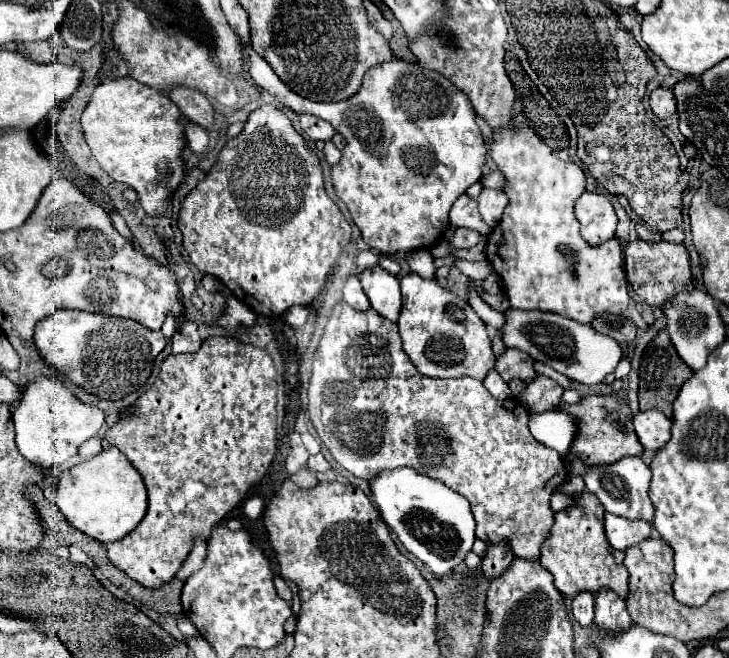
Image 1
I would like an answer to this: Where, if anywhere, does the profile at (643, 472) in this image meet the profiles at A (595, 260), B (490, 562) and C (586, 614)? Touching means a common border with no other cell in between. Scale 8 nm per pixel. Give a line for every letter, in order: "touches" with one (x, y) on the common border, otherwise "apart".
A: apart
B: apart
C: apart

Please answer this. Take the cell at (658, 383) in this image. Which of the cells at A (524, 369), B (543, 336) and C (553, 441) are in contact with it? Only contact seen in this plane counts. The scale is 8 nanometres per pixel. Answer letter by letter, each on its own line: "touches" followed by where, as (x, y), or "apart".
A: apart
B: apart
C: apart

